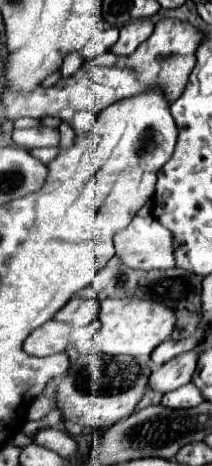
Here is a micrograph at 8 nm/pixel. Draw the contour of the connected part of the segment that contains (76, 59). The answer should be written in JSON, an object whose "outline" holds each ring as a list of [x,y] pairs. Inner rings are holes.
{"outline":[[[76,51],[70,53],[68,59],[64,59],[64,63],[62,63],[62,67],[60,67],[62,77],[70,77],[70,75],[74,75],[74,73],[82,67],[82,63],[84,63],[84,59],[82,59],[80,53],[76,53]]]}

